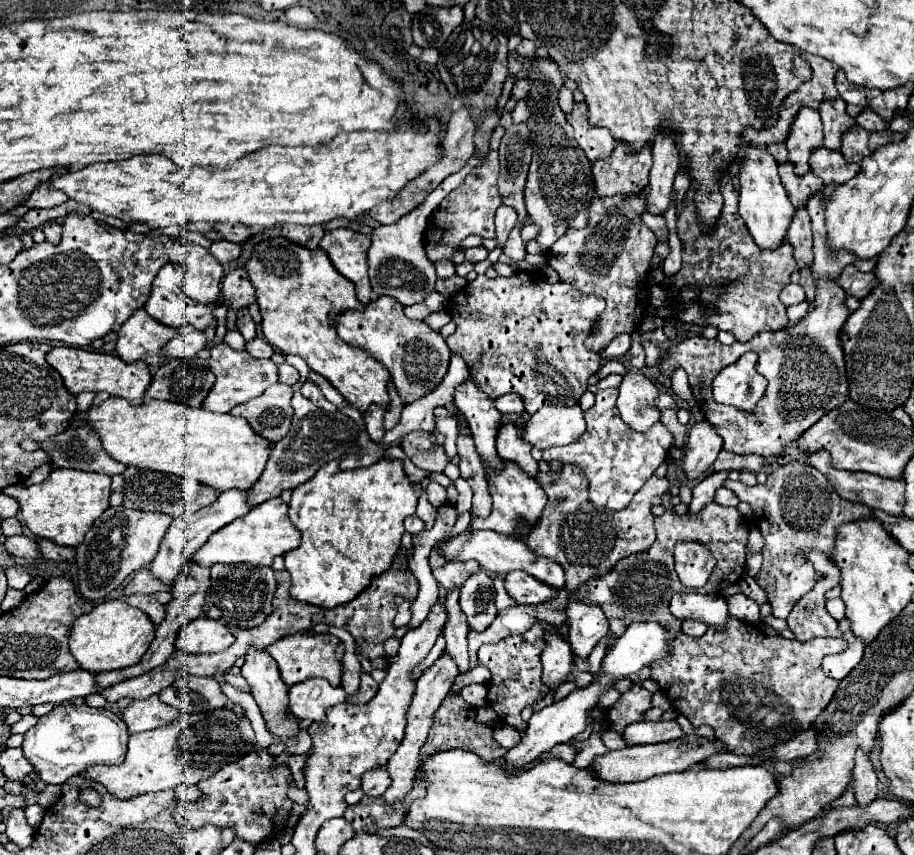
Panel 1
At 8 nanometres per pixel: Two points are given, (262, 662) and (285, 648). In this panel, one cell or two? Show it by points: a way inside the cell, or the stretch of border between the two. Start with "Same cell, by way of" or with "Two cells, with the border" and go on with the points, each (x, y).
Two cells, with the border (266, 650), (268, 655), (274, 659), (275, 664), (278, 664), (280, 675), (289, 688)

